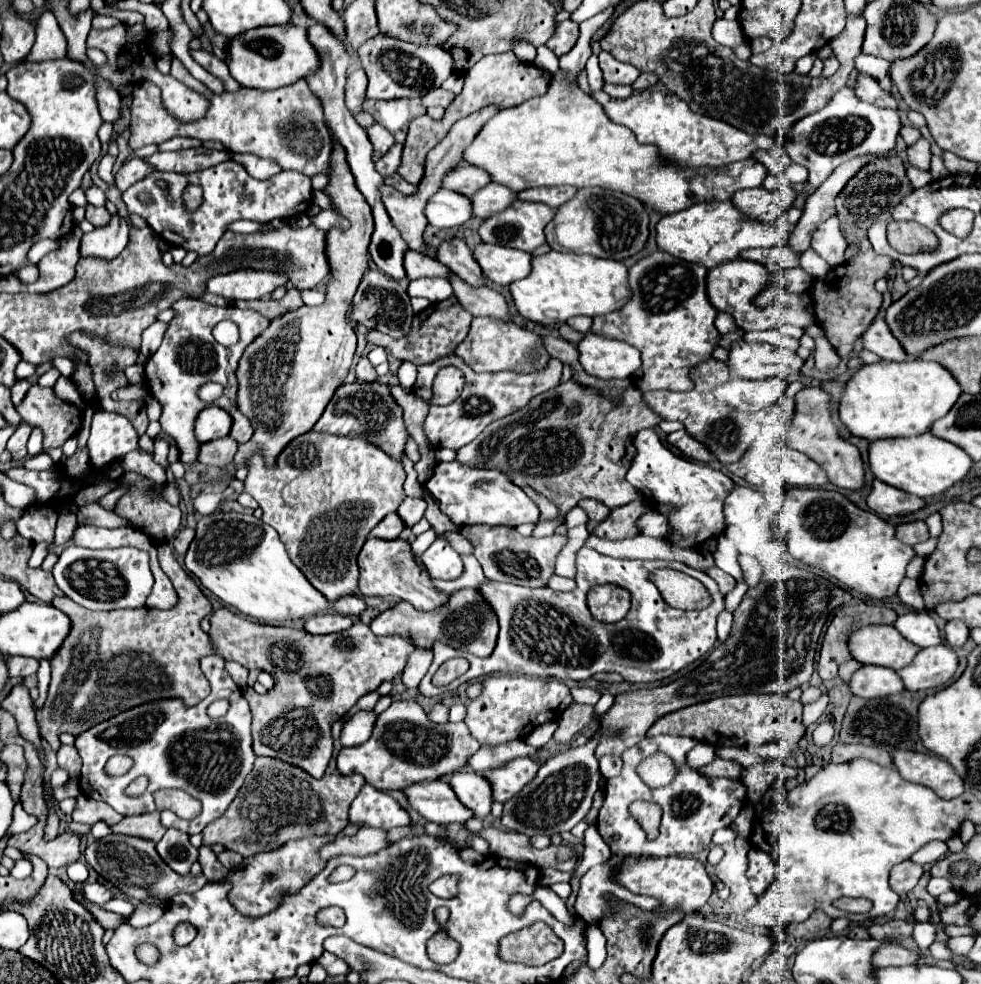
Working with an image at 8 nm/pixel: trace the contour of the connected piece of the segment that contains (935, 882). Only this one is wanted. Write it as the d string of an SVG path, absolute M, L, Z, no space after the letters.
M931 879L929 885L927 885L927 891L929 891L929 895L933 895L933 897L937 897L937 895L949 891L949 889L951 889L949 879Z

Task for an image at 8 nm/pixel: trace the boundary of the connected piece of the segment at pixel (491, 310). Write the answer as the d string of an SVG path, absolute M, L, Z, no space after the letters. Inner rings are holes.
M455 273L449 275L449 283L453 287L455 297L459 299L459 303L473 315L473 317L497 317L497 319L509 319L507 315L507 301L501 293L489 289L489 287L481 287L481 289L473 289L469 287L461 277L457 277Z

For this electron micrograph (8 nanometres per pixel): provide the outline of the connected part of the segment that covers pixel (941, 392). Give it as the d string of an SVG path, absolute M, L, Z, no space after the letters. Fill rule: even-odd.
M879 361L863 365L851 375L839 401L839 419L851 435L869 441L921 435L929 431L933 421L953 407L959 395L961 389L953 375L933 361Z

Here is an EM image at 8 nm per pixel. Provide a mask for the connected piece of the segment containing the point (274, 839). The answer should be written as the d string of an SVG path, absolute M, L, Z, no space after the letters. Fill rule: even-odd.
M255 757L255 769L231 801L229 809L203 829L203 843L221 843L223 847L251 857L273 851L291 839L309 835L339 833L347 827L347 811L365 779L361 775L325 775L313 779L299 767L291 767L273 757Z

